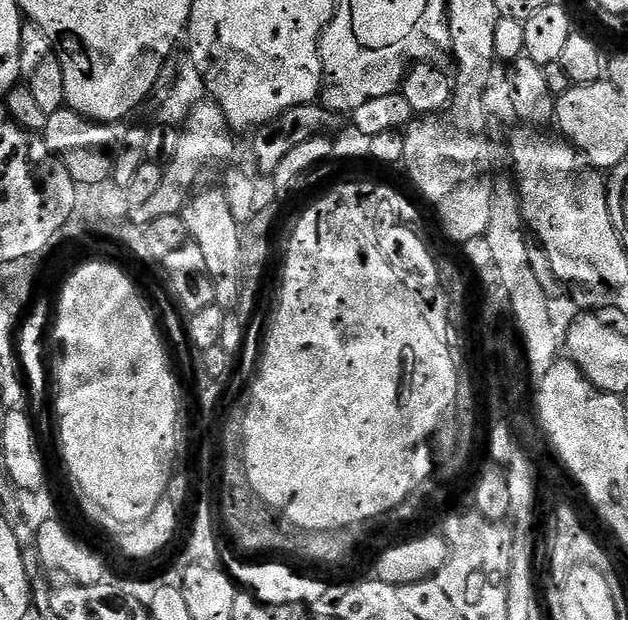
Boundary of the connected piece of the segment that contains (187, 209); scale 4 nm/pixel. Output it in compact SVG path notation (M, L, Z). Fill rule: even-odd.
M224 188L194 192L181 208L179 215L190 238L199 247L199 251L203 251L203 259L207 262L207 271L213 284L214 302L226 311L232 310L242 291L239 261L242 226L238 225L235 215L231 215L231 203L227 203Z

